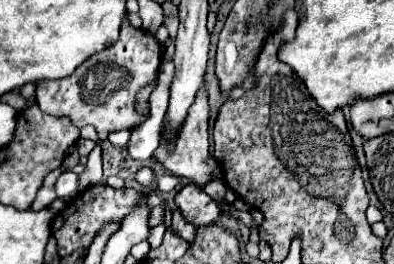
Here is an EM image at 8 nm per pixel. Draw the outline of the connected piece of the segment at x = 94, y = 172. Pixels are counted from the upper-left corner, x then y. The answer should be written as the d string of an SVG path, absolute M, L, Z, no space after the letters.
M96 146L90 156L88 156L88 164L84 168L84 172L80 174L80 182L78 182L78 192L86 190L88 186L94 186L102 180L102 156L100 156L100 146Z

